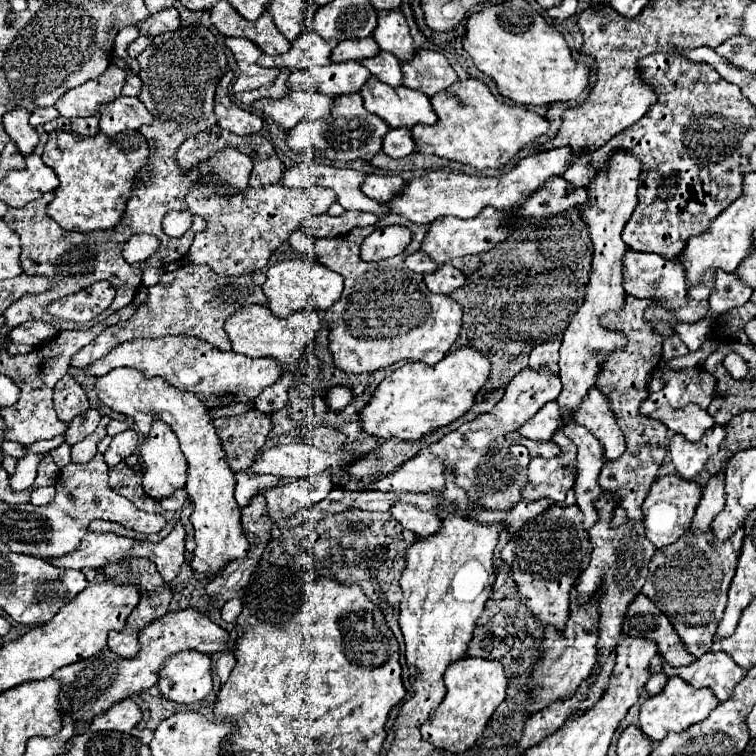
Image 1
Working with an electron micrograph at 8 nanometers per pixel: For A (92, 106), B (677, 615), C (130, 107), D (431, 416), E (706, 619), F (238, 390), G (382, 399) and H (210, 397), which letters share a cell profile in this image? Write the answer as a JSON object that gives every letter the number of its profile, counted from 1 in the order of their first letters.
{"A":1,"B":2,"C":3,"D":4,"E":2,"F":5,"G":4,"H":5}

